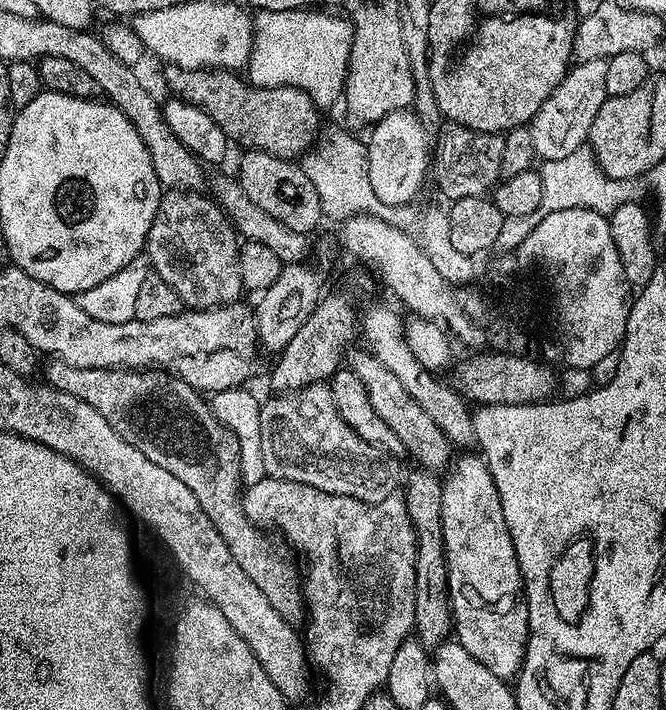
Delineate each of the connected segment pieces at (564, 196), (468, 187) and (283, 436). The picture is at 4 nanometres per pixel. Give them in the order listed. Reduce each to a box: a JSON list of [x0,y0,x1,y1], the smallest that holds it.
[[538,146,637,214],[434,123,504,202],[260,383,402,504]]

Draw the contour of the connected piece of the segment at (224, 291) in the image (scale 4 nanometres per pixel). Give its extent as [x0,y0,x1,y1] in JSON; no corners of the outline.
[145,189,244,309]

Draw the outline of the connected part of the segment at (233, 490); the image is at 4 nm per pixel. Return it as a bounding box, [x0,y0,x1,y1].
[47,359,305,622]

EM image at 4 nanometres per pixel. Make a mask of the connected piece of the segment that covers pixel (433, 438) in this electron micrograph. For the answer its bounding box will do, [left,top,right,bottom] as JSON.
[347,347,454,470]

